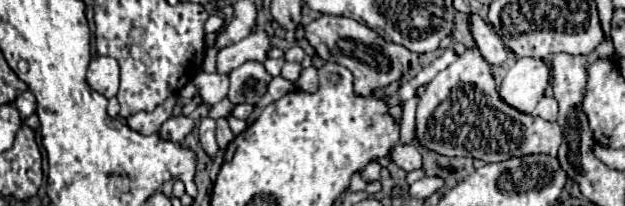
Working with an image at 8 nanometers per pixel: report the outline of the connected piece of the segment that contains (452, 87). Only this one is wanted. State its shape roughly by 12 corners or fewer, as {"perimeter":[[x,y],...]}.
{"perimeter":[[476,47],[418,101],[418,141],[486,163],[556,157],[556,123],[502,105]]}

